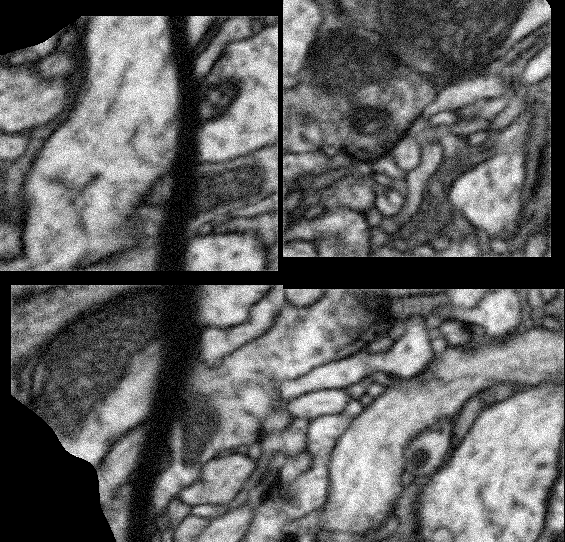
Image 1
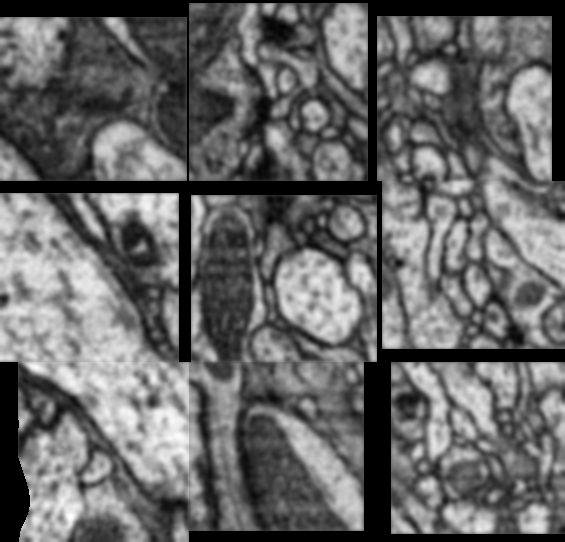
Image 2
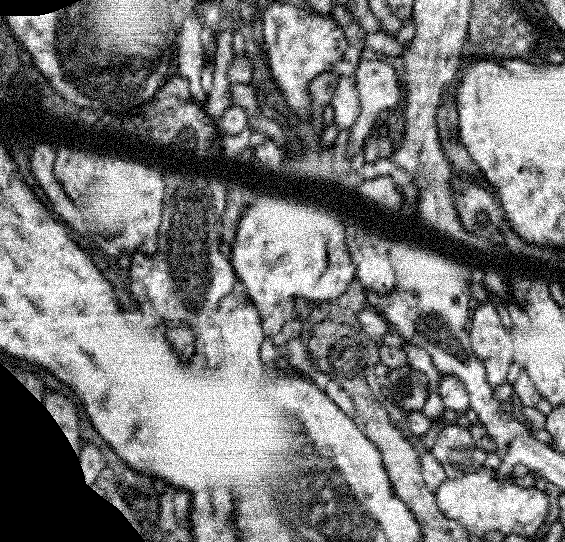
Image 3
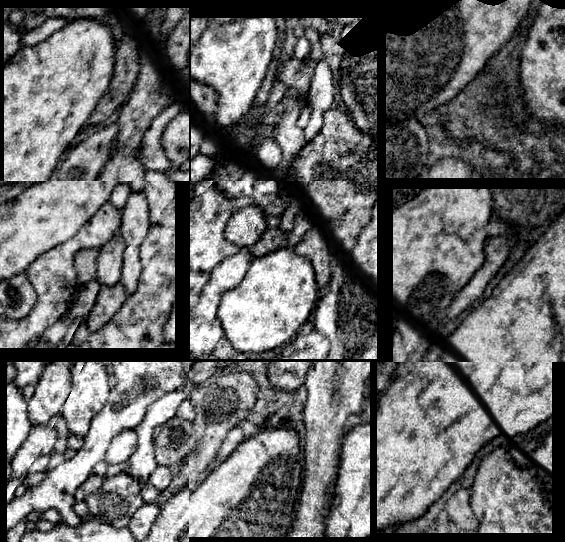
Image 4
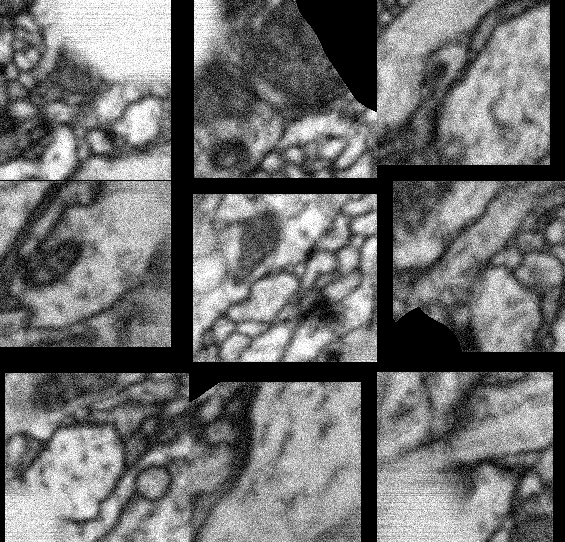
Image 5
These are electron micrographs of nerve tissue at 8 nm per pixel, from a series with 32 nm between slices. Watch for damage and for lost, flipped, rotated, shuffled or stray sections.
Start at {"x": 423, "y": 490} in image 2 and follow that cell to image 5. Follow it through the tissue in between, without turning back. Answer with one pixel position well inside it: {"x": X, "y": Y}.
{"x": 510, "y": 259}

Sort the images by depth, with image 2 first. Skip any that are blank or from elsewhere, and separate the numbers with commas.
2, 4, 3, 1, 5

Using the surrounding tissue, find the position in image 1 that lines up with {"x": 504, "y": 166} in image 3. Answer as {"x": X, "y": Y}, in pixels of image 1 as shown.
{"x": 473, "y": 460}

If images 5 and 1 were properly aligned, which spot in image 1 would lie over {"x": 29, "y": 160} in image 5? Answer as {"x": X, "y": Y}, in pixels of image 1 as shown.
{"x": 376, "y": 353}

